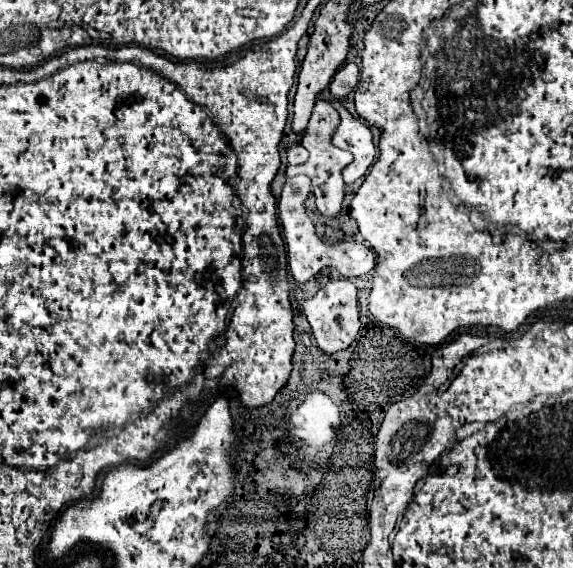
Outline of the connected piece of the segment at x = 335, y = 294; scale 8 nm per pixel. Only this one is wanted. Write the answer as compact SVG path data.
M337 278L337 280L327 282L313 298L309 298L301 304L301 308L307 314L307 320L311 324L313 338L317 340L317 346L325 354L335 354L339 350L345 350L355 340L355 336L361 328L359 308L357 308L357 294L359 294L359 290L355 288L353 282L349 282L345 278Z

